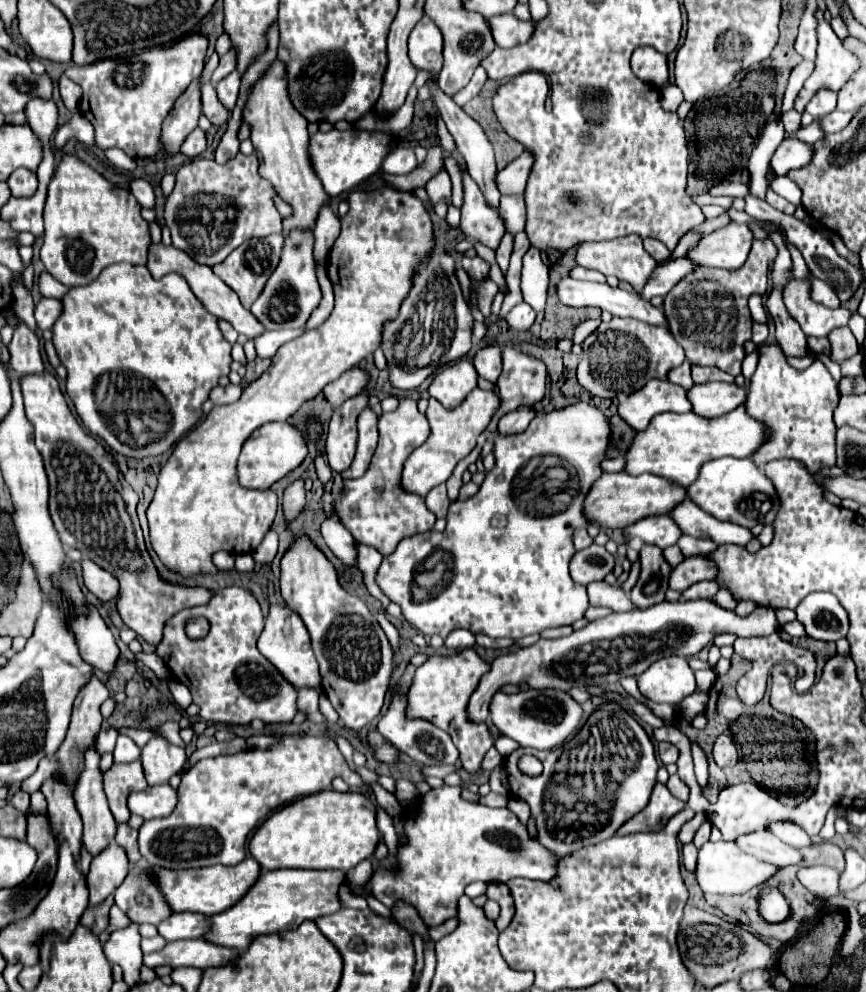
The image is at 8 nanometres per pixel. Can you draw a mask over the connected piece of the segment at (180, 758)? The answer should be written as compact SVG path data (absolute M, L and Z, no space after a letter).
M157 736L143 746L143 770L149 786L165 784L173 774L177 774L187 756L185 750L171 744L169 740Z

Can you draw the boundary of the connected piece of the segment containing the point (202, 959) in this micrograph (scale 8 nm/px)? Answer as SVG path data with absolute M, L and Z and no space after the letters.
M175 940L169 942L163 950L145 954L143 964L147 968L157 968L157 966L193 966L193 968L209 968L209 966L219 966L235 958L239 950L231 948L221 948L215 944L209 944L207 940Z

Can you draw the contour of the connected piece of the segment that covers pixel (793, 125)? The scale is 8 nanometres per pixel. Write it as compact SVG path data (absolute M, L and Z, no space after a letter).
M792 108L786 113L782 113L780 116L785 129L785 139L792 138L793 134L801 128L801 114L797 113L797 111Z

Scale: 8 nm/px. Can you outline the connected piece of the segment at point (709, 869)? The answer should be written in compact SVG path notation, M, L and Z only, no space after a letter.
M707 842L699 848L699 858L695 866L695 878L705 894L745 894L751 888L763 884L775 872L773 864L761 862L745 852L741 852L733 842Z

